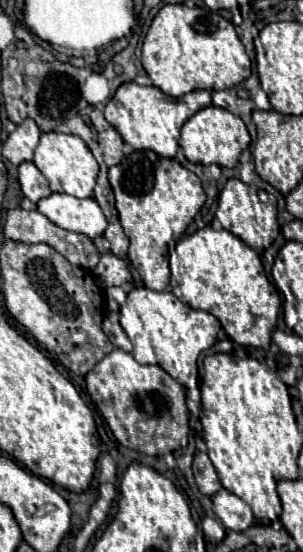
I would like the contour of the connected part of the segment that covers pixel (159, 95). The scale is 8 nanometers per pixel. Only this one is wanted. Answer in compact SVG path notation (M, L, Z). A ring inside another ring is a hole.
M130 81L120 85L114 97L106 103L104 117L132 149L150 149L170 159L176 155L180 127L184 125L184 121L208 105L212 105L210 91L194 91L184 97L170 97L154 85L138 85L136 81Z

